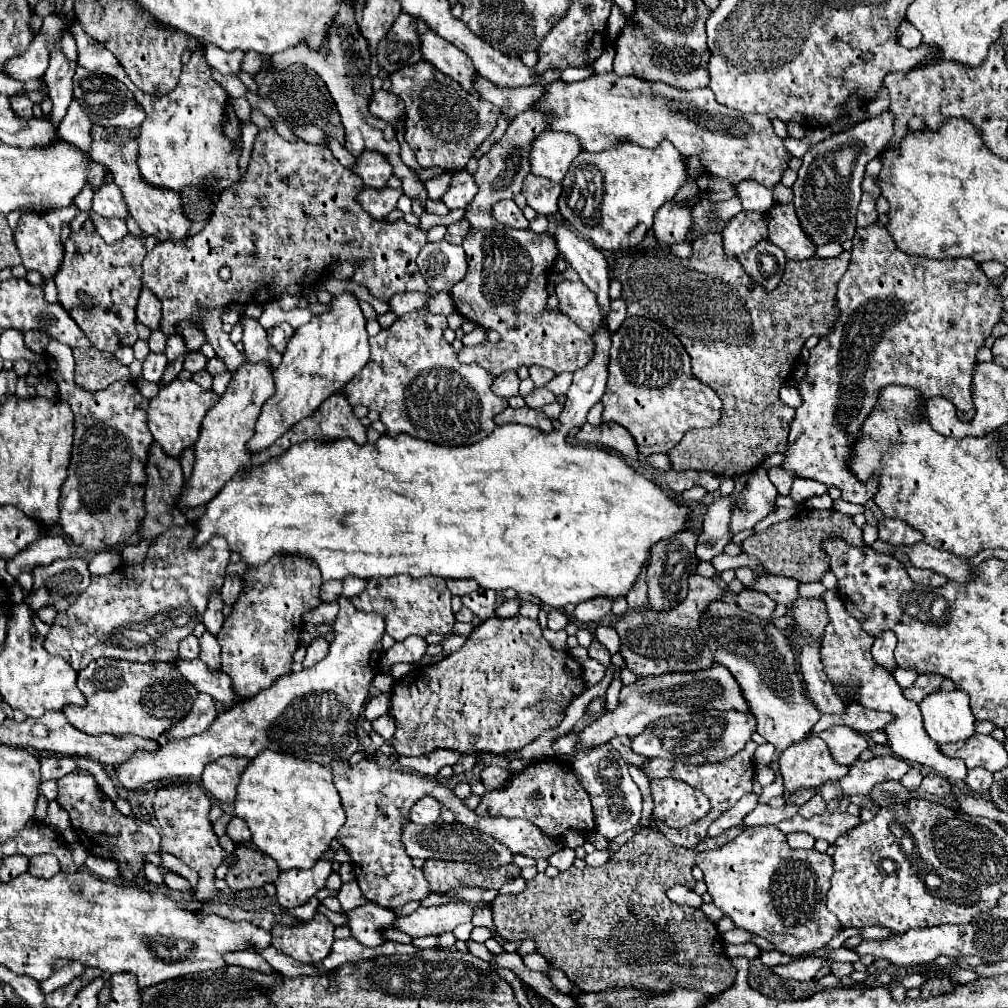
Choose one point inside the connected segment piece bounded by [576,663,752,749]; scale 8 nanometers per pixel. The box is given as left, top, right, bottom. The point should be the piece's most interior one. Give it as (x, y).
(650, 698)

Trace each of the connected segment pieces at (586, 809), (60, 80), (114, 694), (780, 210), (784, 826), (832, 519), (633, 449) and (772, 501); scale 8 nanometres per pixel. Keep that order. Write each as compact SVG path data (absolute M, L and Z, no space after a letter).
M549 758L528 765L524 771L516 773L506 787L486 791L482 795L482 803L476 807L476 813L484 817L486 815L522 817L540 827L540 831L544 831L548 837L562 837L568 829L592 833L594 813L590 797L567 764Z
M60 49L52 51L54 55L50 57L50 67L46 69L46 83L48 83L48 97L52 99L54 107L48 117L48 121L58 127L66 115L66 109L72 101L72 77L76 71L76 63L68 61L66 55Z
M96 659L90 667L82 669L78 673L78 689L86 697L86 707L62 709L70 725L90 735L134 733L146 739L158 739L168 727L178 723L190 711L198 695L194 685L190 685L172 663L138 663L116 659Z
M776 203L768 213L768 241L786 253L788 261L806 261L814 257L816 245L806 237L794 205Z
M834 811L834 813L824 813L824 815L814 815L810 819L794 815L794 819L784 819L778 829L782 833L792 833L792 831L804 831L816 839L826 839L828 843L834 843L840 835L846 831L858 827L862 823L860 817L850 815L846 811Z
M802 509L800 515L794 515L788 521L774 523L762 533L750 535L742 543L742 549L748 555L756 557L764 565L764 569L772 575L784 575L784 577L794 577L800 583L812 583L812 581L820 581L822 575L828 571L830 559L826 557L822 543L828 541L830 537L840 537L848 545L858 545L858 547L864 545L862 529L856 527L848 515L836 513L832 509L828 511Z
M584 423L576 433L576 439L580 443L614 449L616 453L628 459L638 459L638 447L634 437L630 437L630 431L618 423L600 423L600 425Z
M754 469L750 473L750 489L748 485L740 491L734 499L732 517L730 517L730 531L732 535L744 529L752 529L758 521L762 521L770 511L776 509L778 489L768 479L764 469Z

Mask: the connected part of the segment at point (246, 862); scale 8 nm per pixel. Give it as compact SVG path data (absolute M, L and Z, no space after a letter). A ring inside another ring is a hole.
M236 845L234 849L236 861L230 865L226 875L226 885L230 889L254 889L264 883L274 883L280 869L272 857L258 849L250 849L244 845Z

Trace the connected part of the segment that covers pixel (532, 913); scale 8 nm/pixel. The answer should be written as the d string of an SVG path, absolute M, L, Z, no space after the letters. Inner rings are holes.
M640 827L636 835L600 867L570 867L554 879L538 873L534 879L526 881L526 889L522 893L498 895L492 901L496 933L504 941L514 943L532 939L536 943L536 951L544 955L552 967L564 971L566 977L584 993L608 991L614 987L650 987L656 991L668 991L672 985L678 985L706 995L720 995L734 983L736 969L724 953L724 941L716 931L716 925L700 909L674 905L666 897L666 891L672 885L686 885L692 889L696 881L690 875L690 869L694 867L696 853L718 849L728 843L732 835L738 835L738 831L732 829L718 837L706 837L694 849L686 849L666 841L660 831ZM572 911L582 915L578 923L572 923Z

